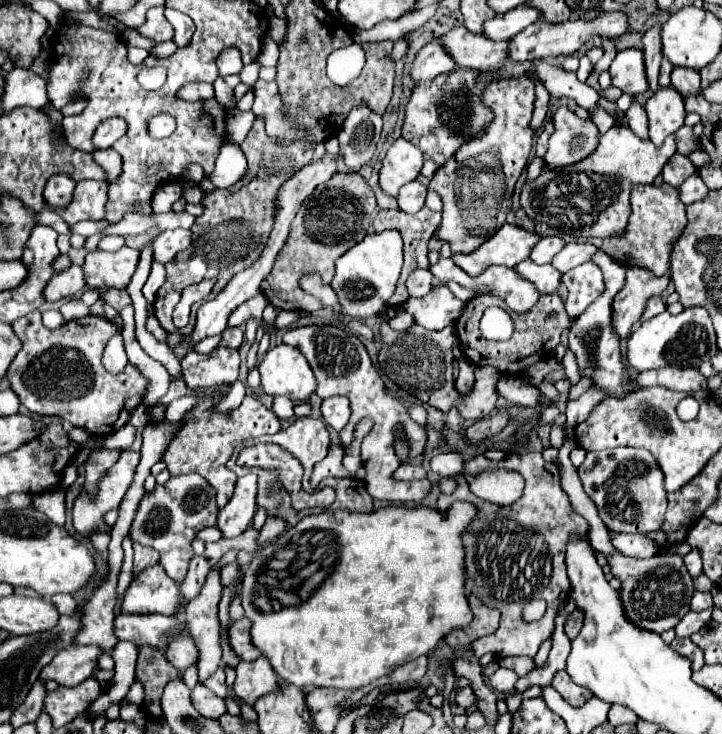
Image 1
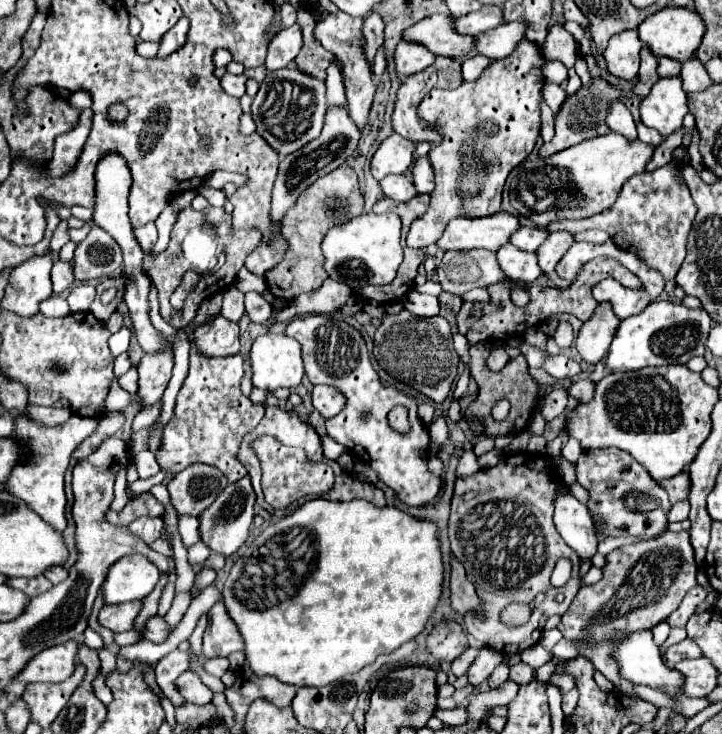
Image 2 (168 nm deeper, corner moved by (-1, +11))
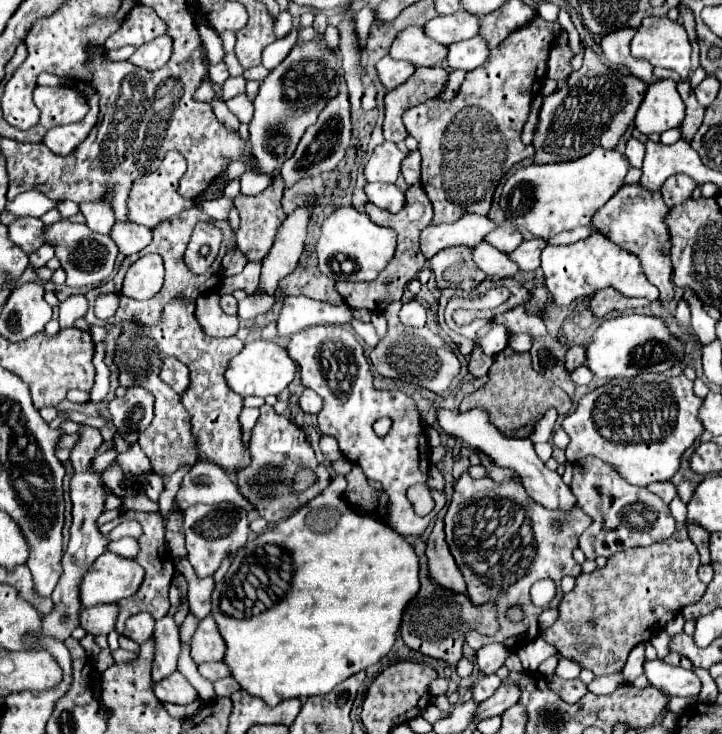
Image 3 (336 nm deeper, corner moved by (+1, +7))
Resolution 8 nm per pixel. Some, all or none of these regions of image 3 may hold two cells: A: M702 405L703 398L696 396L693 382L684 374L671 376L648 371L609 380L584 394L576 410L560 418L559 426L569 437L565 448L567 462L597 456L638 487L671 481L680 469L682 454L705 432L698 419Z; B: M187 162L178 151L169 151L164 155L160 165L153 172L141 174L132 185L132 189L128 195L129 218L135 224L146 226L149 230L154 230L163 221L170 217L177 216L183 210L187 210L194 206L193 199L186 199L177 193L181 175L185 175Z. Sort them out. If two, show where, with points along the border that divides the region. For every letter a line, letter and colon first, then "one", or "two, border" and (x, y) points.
A: one
B: one

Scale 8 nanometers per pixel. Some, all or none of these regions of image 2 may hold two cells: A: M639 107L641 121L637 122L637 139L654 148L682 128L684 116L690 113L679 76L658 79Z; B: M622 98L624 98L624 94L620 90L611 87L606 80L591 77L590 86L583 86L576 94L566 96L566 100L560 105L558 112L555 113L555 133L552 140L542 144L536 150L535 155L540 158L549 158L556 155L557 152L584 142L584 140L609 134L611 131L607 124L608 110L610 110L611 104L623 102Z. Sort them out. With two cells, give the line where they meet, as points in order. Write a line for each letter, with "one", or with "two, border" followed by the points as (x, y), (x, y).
A: two, border (641, 120), (645, 125), (653, 127), (664, 138)
B: one

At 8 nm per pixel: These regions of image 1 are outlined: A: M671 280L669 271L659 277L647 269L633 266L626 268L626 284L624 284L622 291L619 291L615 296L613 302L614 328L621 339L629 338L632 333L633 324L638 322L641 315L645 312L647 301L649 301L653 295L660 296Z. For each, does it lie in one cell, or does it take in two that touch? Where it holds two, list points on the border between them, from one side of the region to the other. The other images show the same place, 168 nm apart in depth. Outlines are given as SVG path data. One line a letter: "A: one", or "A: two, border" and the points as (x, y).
A: one

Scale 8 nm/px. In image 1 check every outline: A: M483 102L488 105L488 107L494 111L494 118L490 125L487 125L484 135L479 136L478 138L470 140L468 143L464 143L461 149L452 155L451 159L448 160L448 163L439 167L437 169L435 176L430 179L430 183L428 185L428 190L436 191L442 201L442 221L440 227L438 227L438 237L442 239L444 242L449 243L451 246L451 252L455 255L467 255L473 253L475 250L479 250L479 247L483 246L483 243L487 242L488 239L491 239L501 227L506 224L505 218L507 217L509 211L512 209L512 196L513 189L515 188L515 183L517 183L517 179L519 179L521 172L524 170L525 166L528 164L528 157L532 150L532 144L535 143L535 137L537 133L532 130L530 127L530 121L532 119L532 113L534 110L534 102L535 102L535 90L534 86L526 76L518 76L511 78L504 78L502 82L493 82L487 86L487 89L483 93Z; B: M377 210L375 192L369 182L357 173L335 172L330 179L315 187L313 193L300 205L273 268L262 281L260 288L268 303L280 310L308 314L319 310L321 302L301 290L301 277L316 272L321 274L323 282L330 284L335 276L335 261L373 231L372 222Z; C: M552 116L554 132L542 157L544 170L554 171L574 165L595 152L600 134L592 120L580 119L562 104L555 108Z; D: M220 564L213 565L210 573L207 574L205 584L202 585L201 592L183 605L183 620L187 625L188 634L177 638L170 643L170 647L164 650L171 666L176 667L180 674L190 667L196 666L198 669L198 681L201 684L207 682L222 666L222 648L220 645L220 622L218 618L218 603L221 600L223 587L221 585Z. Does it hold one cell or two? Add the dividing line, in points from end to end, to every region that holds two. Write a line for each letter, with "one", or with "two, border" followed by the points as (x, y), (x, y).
A: one
B: one
C: one
D: two, border (189, 634), (198, 649), (197, 666)

